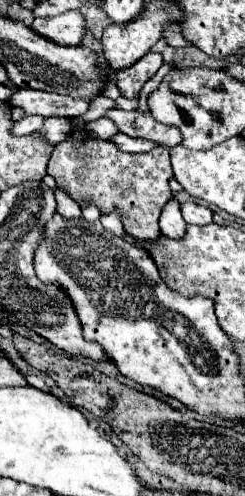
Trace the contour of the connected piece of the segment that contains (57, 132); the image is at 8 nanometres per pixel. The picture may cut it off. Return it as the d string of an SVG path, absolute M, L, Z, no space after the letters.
M63 117L45 118L45 123L41 125L41 129L39 129L39 131L35 131L35 133L37 133L37 135L41 135L41 137L45 137L45 135L47 135L47 137L49 137L47 141L49 141L49 143L53 143L53 145L57 145L57 143L62 142L70 132L70 120Z

